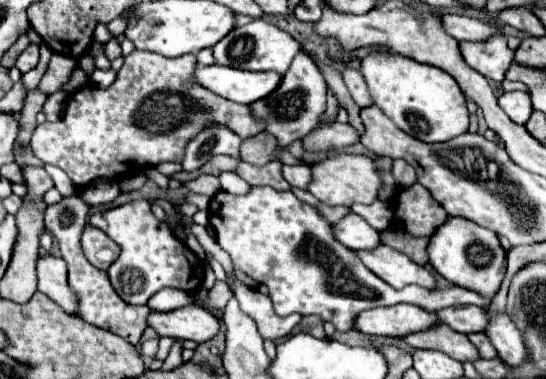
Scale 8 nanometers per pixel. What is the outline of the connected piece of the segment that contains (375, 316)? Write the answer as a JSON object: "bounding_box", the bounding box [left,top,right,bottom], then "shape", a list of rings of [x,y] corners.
{"bounding_box":[355,303,439,337],"shape":[[[399,303],[393,307],[377,307],[377,309],[361,311],[361,315],[355,321],[355,329],[371,335],[405,337],[409,333],[435,327],[437,323],[439,323],[437,313],[425,311],[423,307]]]}

